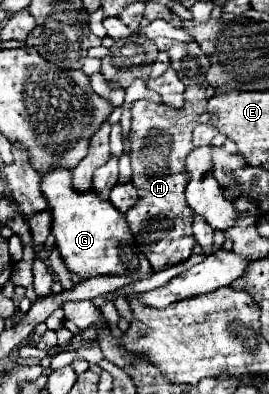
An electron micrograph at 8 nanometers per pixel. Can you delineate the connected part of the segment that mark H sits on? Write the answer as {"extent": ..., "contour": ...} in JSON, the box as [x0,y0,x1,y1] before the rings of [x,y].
{"extent":[125,86,205,270],"contour":[[[189,86],[185,90],[185,108],[175,110],[165,104],[155,104],[147,100],[139,100],[133,104],[133,124],[129,132],[131,142],[131,182],[139,190],[139,200],[133,208],[127,210],[125,218],[137,240],[137,246],[147,256],[155,270],[163,270],[171,264],[183,262],[191,256],[191,248],[195,244],[193,234],[189,232],[189,220],[193,220],[191,208],[185,204],[185,156],[193,150],[191,130],[205,110],[205,86]]]}

